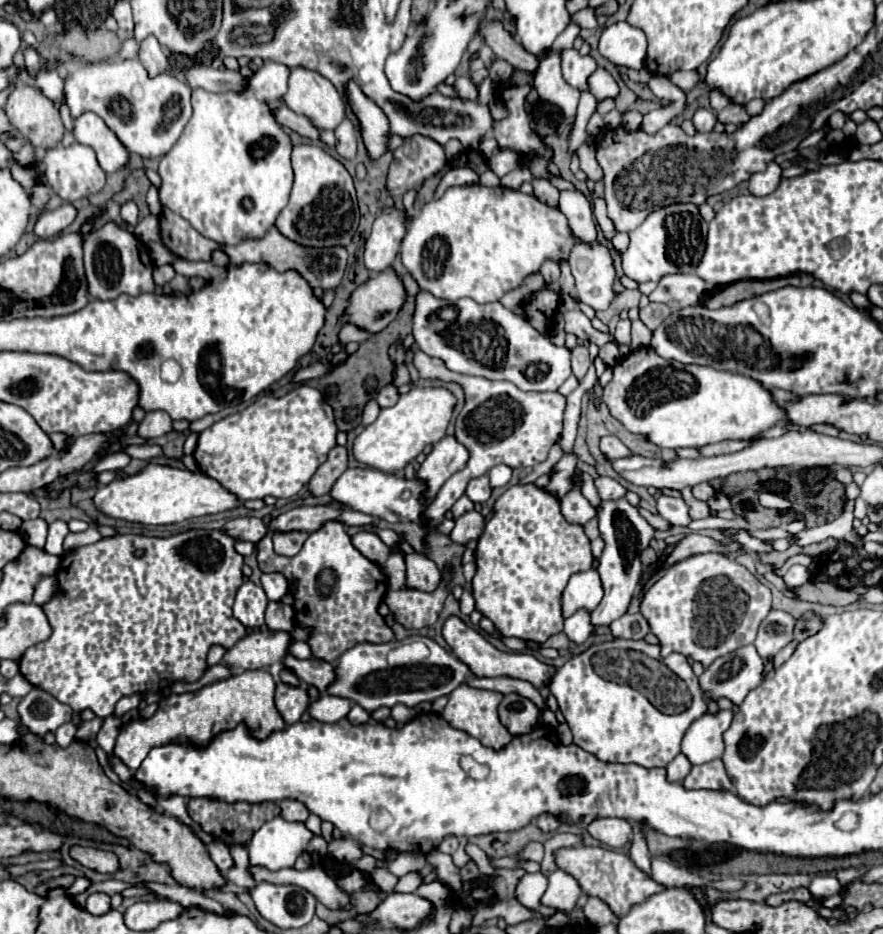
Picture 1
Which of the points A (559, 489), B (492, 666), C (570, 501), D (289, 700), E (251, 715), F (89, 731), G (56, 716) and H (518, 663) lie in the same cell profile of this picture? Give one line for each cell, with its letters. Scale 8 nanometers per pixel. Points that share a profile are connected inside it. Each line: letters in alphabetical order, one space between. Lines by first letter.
A
B H
C
D
E
F
G

